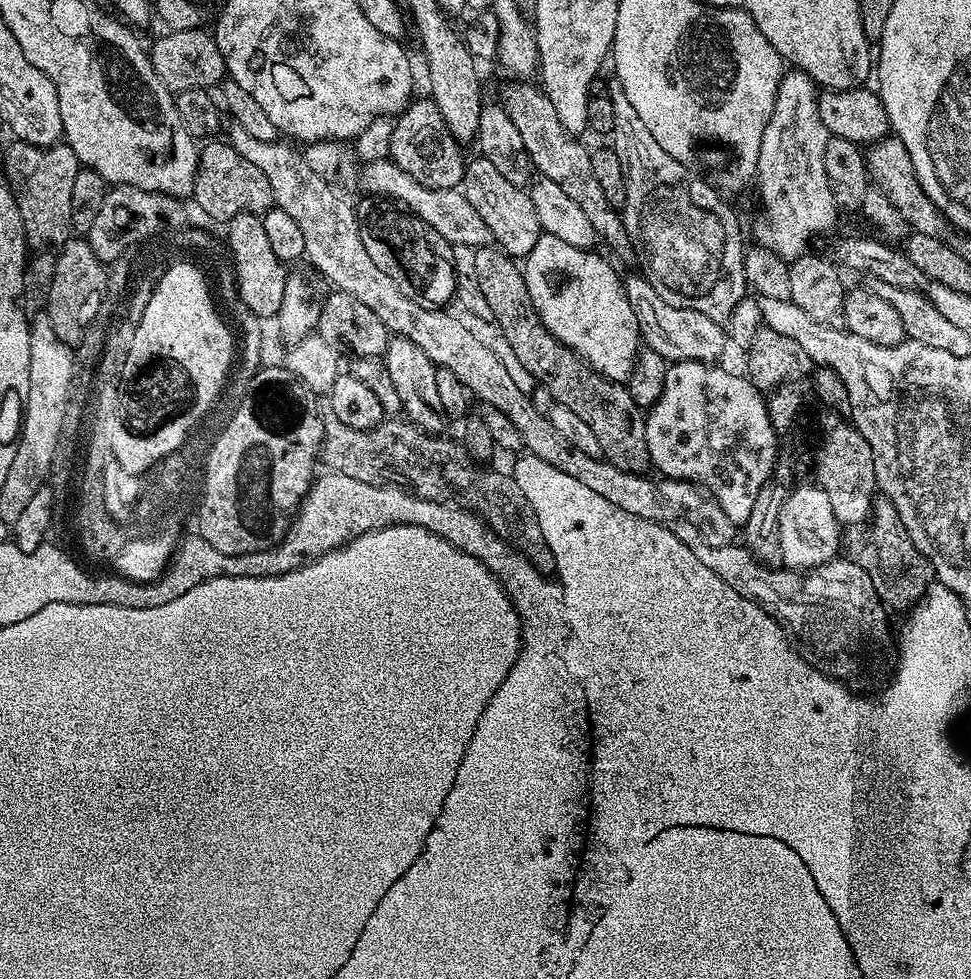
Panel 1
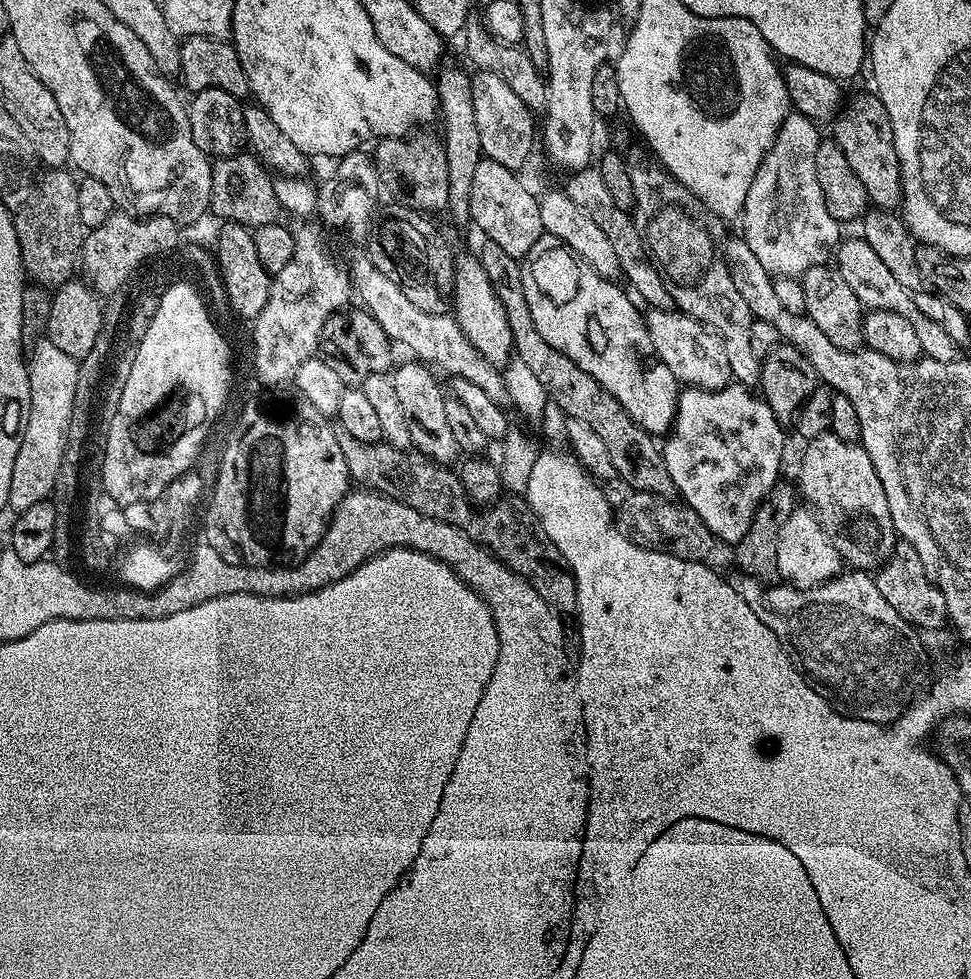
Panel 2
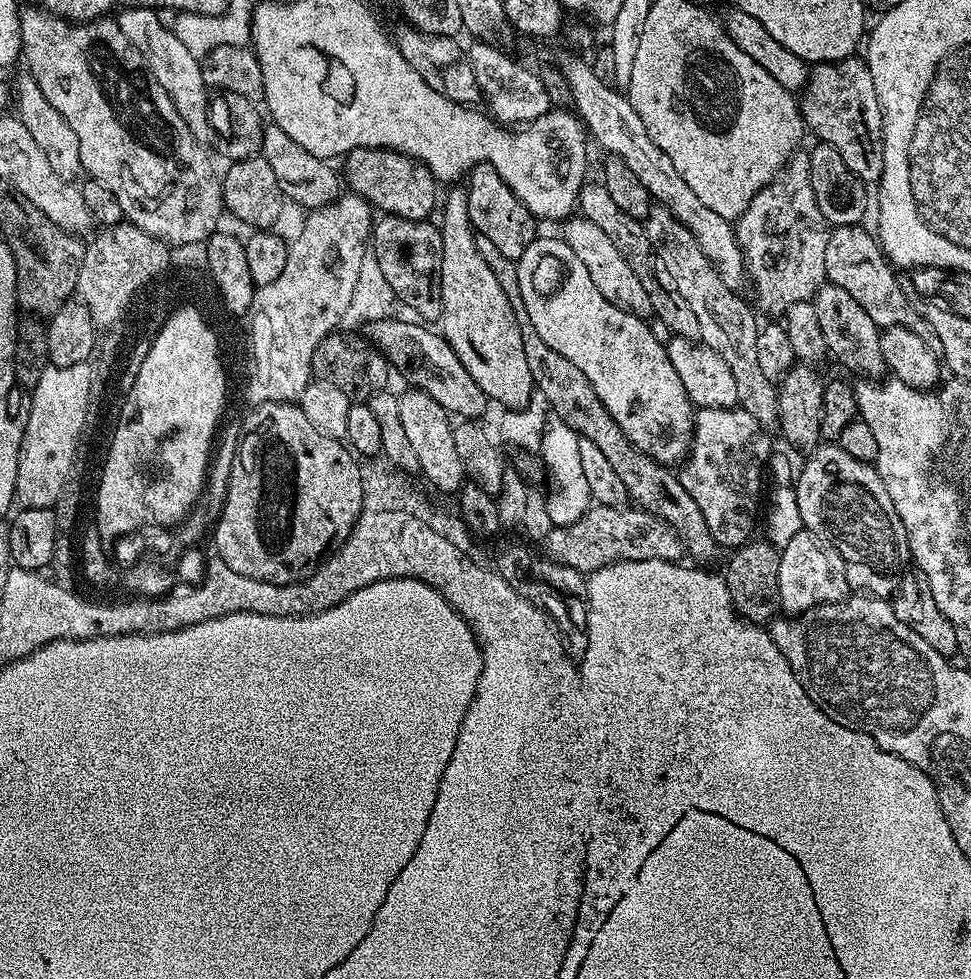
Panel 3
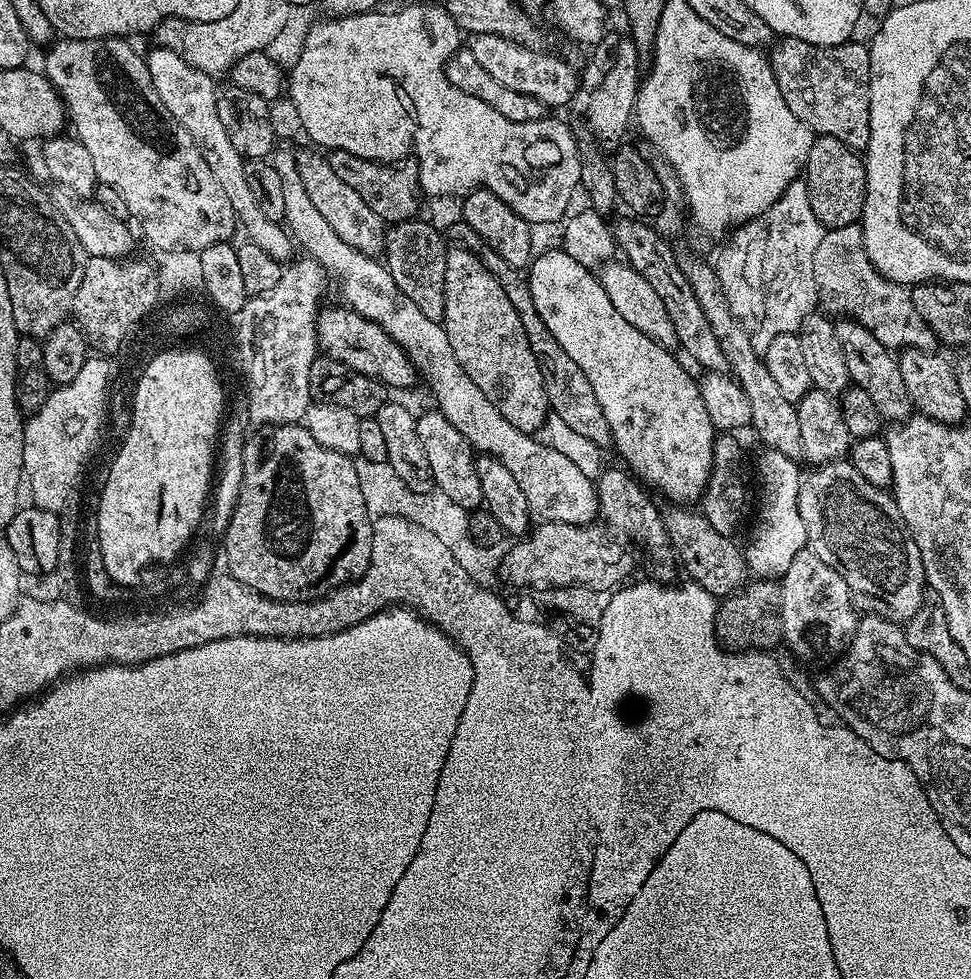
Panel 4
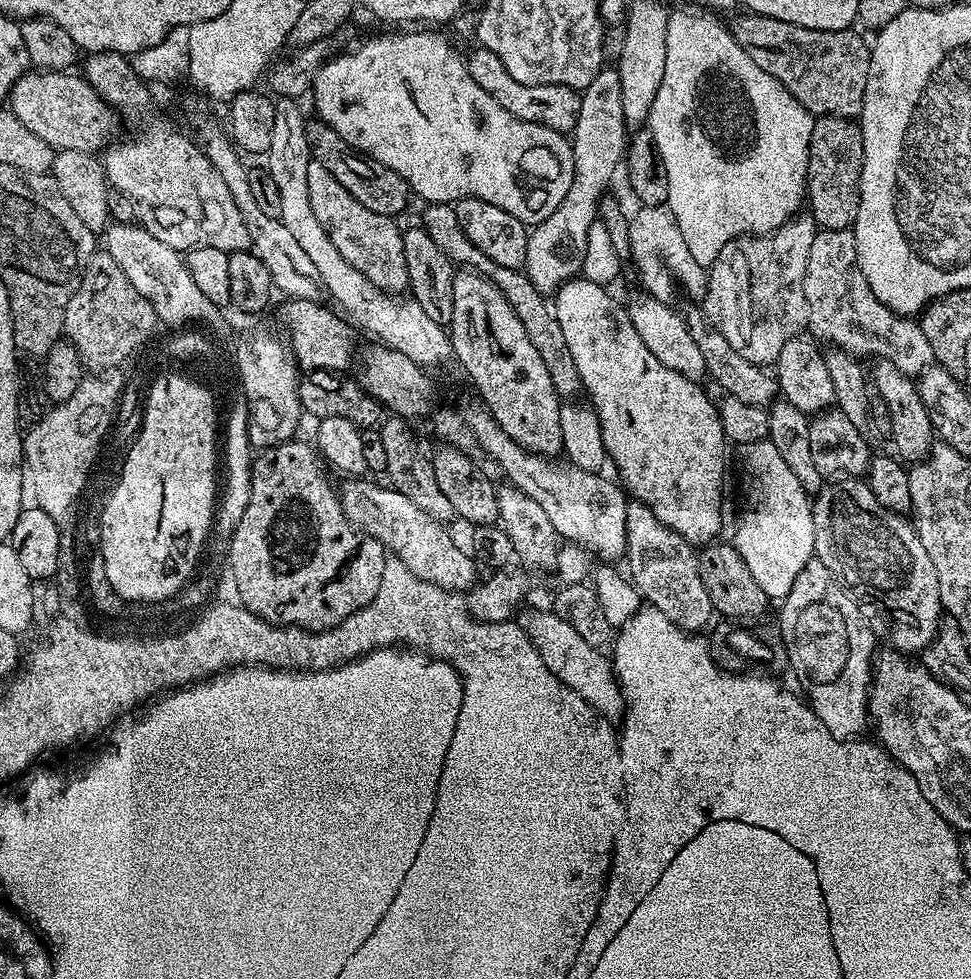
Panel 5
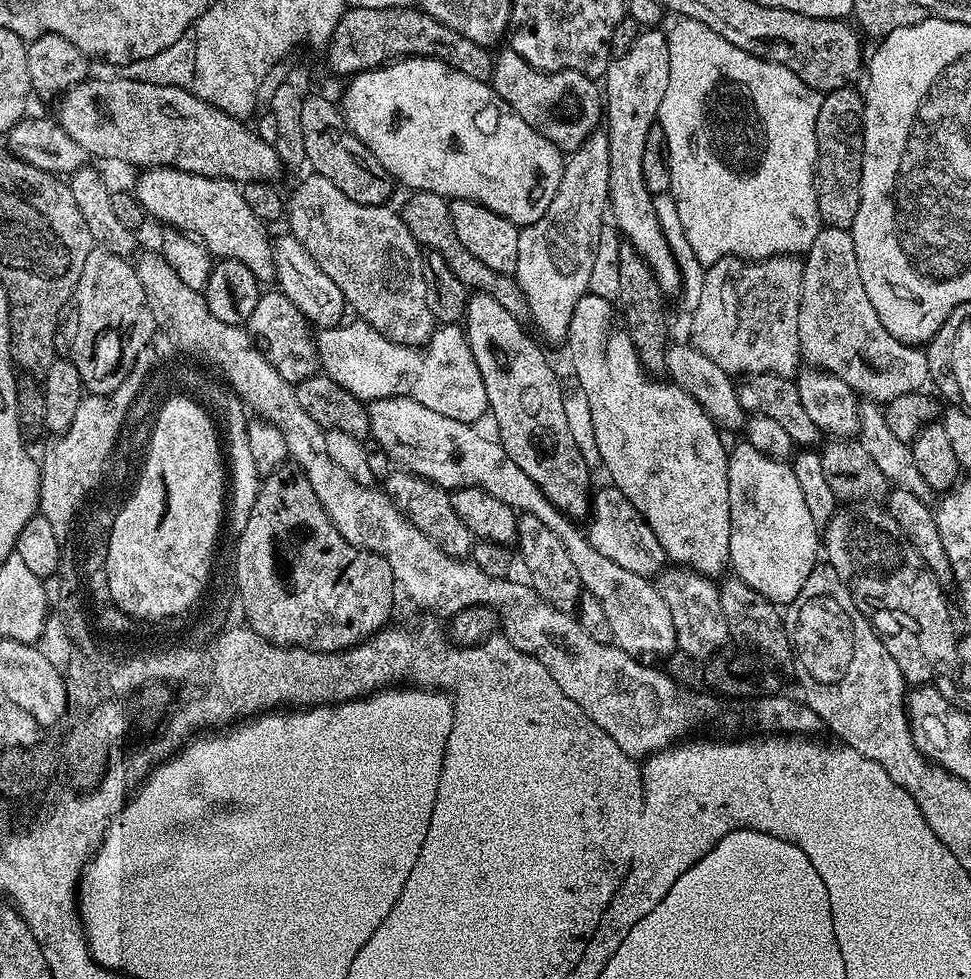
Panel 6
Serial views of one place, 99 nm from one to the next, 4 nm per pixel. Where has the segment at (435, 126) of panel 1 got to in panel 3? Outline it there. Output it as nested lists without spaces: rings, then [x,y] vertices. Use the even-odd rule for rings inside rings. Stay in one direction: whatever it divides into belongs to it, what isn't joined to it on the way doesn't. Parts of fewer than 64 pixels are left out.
[[[356,148],[343,157],[344,172],[342,168],[342,180],[348,184],[355,195],[371,204],[377,213],[385,216],[397,216],[398,218],[410,218],[411,220],[428,220],[431,212],[438,208],[438,196],[436,200],[436,188],[438,181],[432,177],[430,170],[420,160],[413,160],[410,156],[403,156],[400,152],[392,152],[388,148]]]

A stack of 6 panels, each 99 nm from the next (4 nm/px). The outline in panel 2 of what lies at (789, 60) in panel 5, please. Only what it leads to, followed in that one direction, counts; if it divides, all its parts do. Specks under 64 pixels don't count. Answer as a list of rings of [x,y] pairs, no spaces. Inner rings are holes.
[[[856,96],[841,107],[838,115],[831,121],[831,139],[846,154],[846,162],[858,174],[862,186],[866,186],[869,201],[875,207],[885,210],[896,210],[901,207],[902,178],[898,150],[894,150],[894,130],[890,126],[890,114],[886,114],[886,106],[882,106],[879,96]]]

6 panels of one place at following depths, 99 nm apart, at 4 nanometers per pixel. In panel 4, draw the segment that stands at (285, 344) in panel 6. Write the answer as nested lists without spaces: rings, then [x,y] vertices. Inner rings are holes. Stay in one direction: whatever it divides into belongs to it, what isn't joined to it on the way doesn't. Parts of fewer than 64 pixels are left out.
[[[347,306],[339,307],[325,307],[316,317],[316,342],[319,351],[342,362],[342,366],[350,366],[350,370],[358,370],[358,374],[381,380],[389,389],[414,387],[416,380],[418,382],[418,373],[402,346],[398,346],[398,342],[394,342],[394,338],[390,338],[390,334],[386,334],[386,330],[382,330],[382,326],[378,326],[376,322],[362,318]]]

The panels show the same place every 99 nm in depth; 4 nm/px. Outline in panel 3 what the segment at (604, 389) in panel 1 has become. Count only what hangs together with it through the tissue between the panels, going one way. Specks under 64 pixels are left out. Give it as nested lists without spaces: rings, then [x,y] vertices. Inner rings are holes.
[[[477,235],[478,250],[482,258],[486,258],[486,266],[494,270],[494,278],[506,290],[506,298],[510,298],[510,306],[514,310],[514,318],[518,318],[518,330],[522,330],[522,346],[526,346],[526,362],[530,365],[530,374],[535,391],[541,392],[546,398],[549,409],[556,412],[570,430],[574,430],[582,439],[590,439],[602,450],[604,457],[611,463],[611,468],[622,478],[628,491],[628,499],[635,507],[645,508],[650,514],[662,518],[680,536],[685,553],[693,556],[693,561],[712,560],[718,553],[718,545],[714,542],[714,534],[710,534],[710,526],[706,526],[706,518],[702,518],[702,510],[698,510],[694,498],[686,494],[686,486],[682,486],[679,475],[671,467],[662,466],[654,458],[642,454],[626,434],[622,434],[622,426],[610,418],[610,410],[602,406],[602,398],[594,394],[594,386],[586,379],[586,374],[562,358],[558,350],[550,350],[546,342],[534,330],[534,322],[530,322],[530,314],[526,314],[526,302],[522,302],[522,290],[518,290],[518,270],[516,261],[506,258],[490,242],[490,238]]]

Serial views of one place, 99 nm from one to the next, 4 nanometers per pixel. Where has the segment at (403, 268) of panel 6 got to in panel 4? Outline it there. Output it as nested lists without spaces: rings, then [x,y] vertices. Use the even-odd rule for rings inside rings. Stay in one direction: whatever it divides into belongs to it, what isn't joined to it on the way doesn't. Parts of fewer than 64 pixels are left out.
[[[319,151],[316,152],[296,152],[298,174],[302,177],[302,187],[306,189],[310,202],[314,202],[318,214],[330,222],[334,234],[338,234],[346,246],[354,246],[354,250],[367,256],[379,257],[384,250],[386,222],[378,218],[378,214],[374,214],[374,210],[370,210],[370,206],[366,206],[366,202],[362,202],[362,198],[358,198],[358,194],[354,194],[354,190],[350,190],[338,174],[334,174],[334,170],[330,170],[327,159]]]

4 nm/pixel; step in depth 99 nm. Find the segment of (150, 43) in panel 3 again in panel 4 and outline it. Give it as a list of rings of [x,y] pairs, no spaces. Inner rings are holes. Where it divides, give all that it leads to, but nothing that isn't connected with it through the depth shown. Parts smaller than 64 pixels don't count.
[[[153,47],[152,53],[147,53],[146,59],[150,78],[154,82],[154,90],[158,90],[158,98],[162,98],[162,106],[170,110],[174,122],[194,138],[194,146],[198,146],[198,154],[206,158],[206,166],[210,166],[210,174],[218,181],[218,186],[226,190],[226,198],[234,210],[237,221],[248,231],[247,243],[259,246],[266,250],[270,258],[281,262],[293,259],[294,241],[288,235],[283,223],[266,218],[246,183],[246,172],[244,170],[245,158],[234,150],[230,143],[230,137],[226,135],[226,126],[222,126],[220,117],[220,98],[218,95],[218,84],[211,76],[207,76],[202,70],[190,66],[186,58],[175,47]]]

